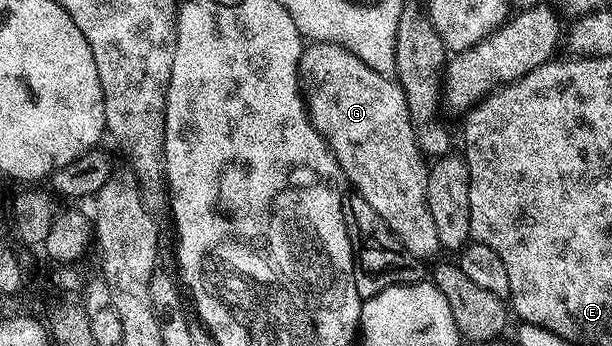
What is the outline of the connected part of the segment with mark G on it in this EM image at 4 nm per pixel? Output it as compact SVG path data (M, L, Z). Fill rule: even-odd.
M316 43L304 46L303 56L299 59L299 82L303 89L303 98L307 105L307 114L311 117L311 124L318 129L321 137L331 147L331 152L337 157L337 161L341 165L346 182L351 183L354 190L361 197L365 197L365 201L369 201L369 205L373 205L373 209L377 209L377 213L381 217L381 221L385 221L385 225L389 225L389 229L398 237L405 245L405 249L409 249L409 253L413 253L418 259L430 261L435 254L440 254L441 248L437 241L437 228L433 226L433 217L429 213L429 205L427 204L427 176L428 170L424 167L419 157L419 145L415 141L417 129L411 122L411 114L407 109L407 102L403 96L403 90L399 87L398 82L394 78L382 75L381 73L373 73L373 69L369 69L367 65L357 57L353 57L353 53L349 53L345 48L338 47L336 43Z

